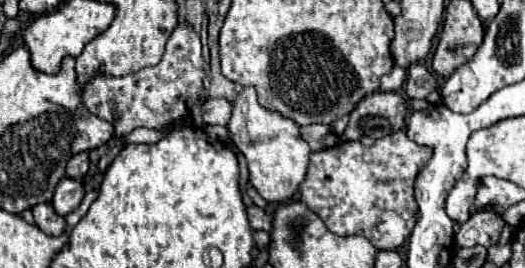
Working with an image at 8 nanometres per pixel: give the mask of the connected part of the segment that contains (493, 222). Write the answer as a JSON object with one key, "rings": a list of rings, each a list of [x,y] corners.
{"rings":[[[475,212],[467,222],[461,224],[459,232],[455,234],[455,244],[461,248],[467,246],[491,246],[499,240],[505,222],[497,212]]]}

